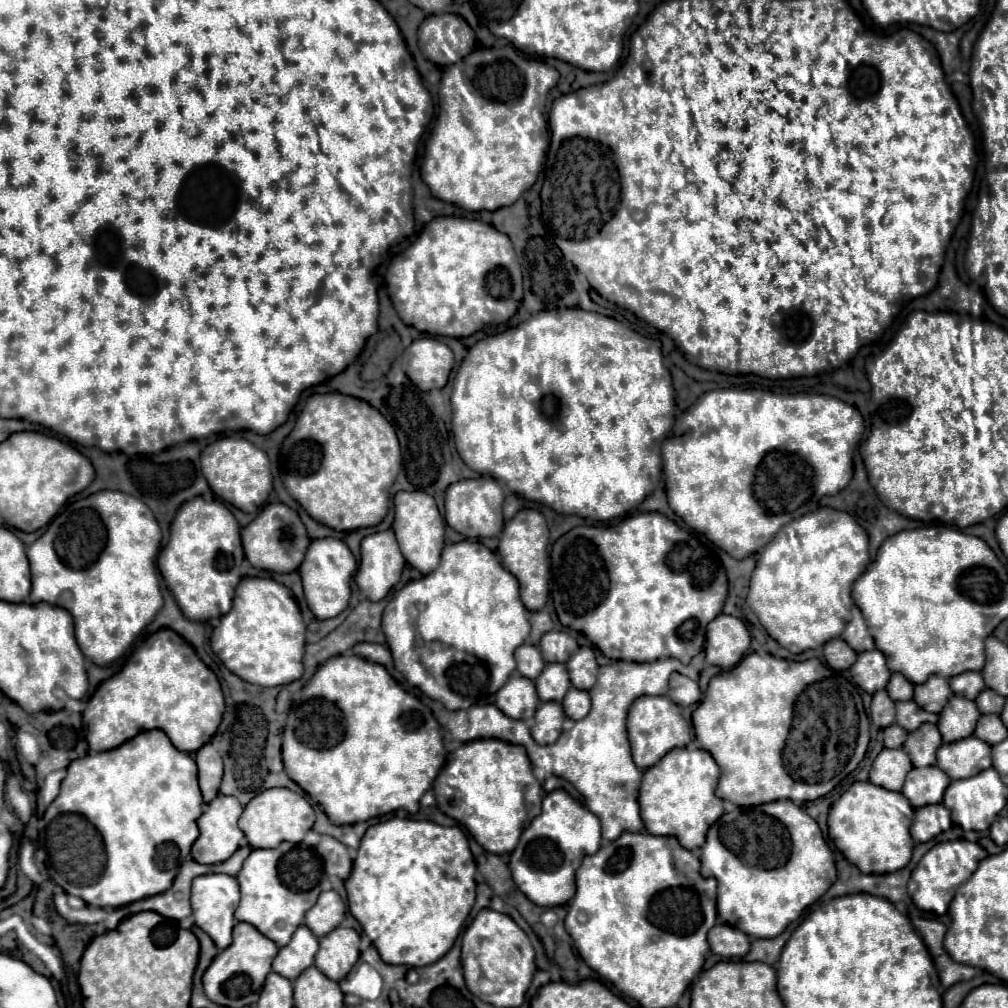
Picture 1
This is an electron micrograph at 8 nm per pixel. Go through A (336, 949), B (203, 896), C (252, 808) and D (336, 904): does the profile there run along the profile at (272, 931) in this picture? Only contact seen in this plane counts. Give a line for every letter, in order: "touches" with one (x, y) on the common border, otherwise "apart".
A: apart
B: touches (239, 898)
C: touches (277, 845)
D: touches (315, 903)

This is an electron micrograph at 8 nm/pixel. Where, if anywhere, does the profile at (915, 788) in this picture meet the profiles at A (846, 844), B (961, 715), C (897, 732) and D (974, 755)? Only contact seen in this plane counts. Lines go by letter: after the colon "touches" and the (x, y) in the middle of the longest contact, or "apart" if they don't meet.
A: touches (908, 799)
B: apart
C: apart
D: touches (944, 772)

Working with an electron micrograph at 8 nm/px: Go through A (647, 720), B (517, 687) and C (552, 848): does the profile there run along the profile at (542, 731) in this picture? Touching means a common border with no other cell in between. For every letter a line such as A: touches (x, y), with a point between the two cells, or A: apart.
A: apart
B: touches (535, 711)
C: apart

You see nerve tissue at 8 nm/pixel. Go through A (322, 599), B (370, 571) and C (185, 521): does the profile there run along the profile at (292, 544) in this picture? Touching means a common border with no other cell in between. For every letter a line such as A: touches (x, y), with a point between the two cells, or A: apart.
A: touches (304, 555)
B: apart
C: touches (242, 546)

